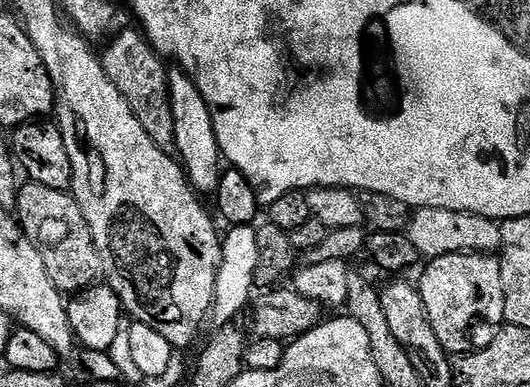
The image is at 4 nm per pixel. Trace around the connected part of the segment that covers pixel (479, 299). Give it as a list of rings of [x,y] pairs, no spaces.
[[[461,252],[458,254],[441,254],[439,256],[433,257],[432,262],[428,267],[425,265],[424,270],[424,279],[418,282],[421,292],[424,294],[424,298],[429,305],[429,308],[441,327],[445,331],[453,330],[456,334],[472,334],[472,346],[479,348],[482,346],[488,346],[491,344],[494,335],[497,333],[498,328],[505,325],[506,319],[504,319],[504,313],[508,310],[508,290],[504,287],[504,266],[502,263],[496,259],[497,255],[492,252]]]

